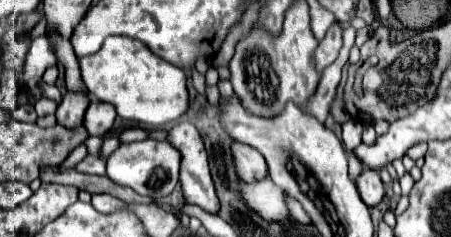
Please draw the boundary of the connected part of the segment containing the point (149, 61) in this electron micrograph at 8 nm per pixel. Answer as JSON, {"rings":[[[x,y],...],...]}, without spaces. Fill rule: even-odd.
{"rings":[[[108,37],[98,53],[80,59],[80,71],[88,91],[100,101],[114,105],[122,119],[166,127],[188,109],[184,71],[160,59],[144,43],[130,37]]]}

